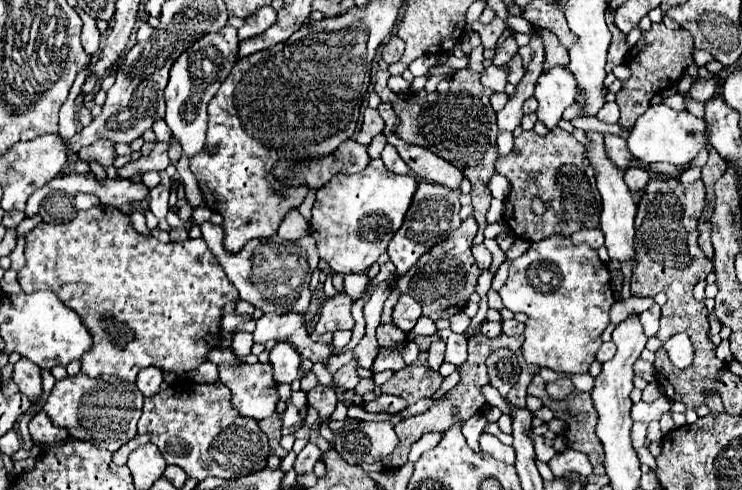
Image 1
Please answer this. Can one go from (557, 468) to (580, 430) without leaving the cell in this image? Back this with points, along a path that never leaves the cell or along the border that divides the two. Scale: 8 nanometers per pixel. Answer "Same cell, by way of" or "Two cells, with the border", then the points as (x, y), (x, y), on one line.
Two cells, with the border (568, 448), (588, 454), (588, 457), (590, 458), (590, 461), (593, 465), (593, 473)

